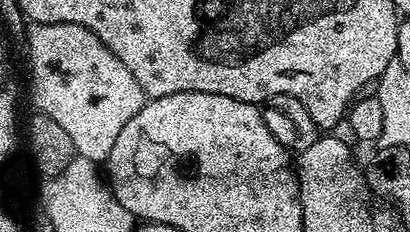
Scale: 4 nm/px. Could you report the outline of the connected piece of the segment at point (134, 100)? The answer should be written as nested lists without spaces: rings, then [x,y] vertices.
[[[35,24],[27,29],[28,72],[32,75],[32,100],[36,103],[35,111],[46,118],[54,118],[70,142],[74,142],[76,155],[97,162],[107,161],[110,150],[114,150],[114,142],[118,134],[138,110],[146,103],[142,86],[134,82],[134,74],[118,62],[118,58],[108,49],[93,32],[86,30],[81,24]]]

